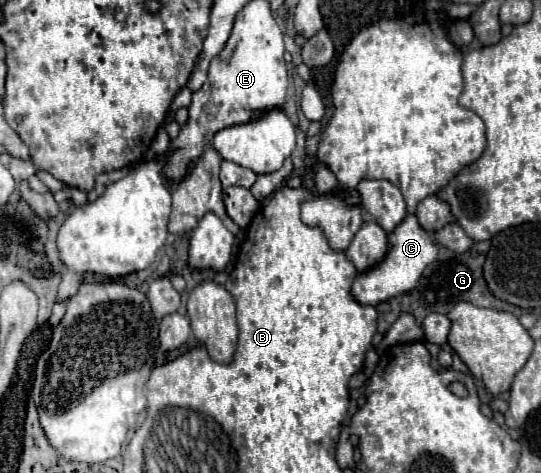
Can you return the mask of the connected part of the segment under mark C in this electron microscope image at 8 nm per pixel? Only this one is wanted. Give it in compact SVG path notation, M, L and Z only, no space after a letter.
M407 215L391 233L389 233L389 251L375 267L357 275L353 283L353 297L365 305L377 305L381 301L393 299L397 295L411 293L421 279L421 273L431 265L439 255L439 245L429 231L425 231L415 215Z

